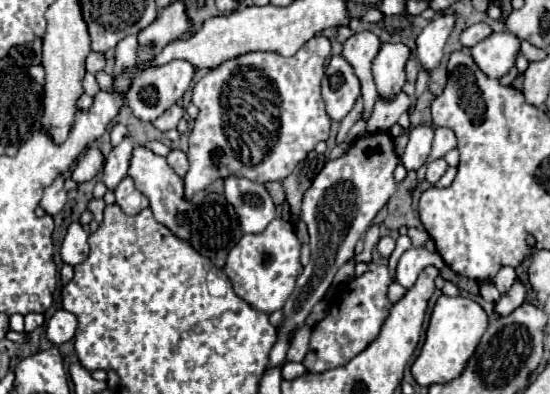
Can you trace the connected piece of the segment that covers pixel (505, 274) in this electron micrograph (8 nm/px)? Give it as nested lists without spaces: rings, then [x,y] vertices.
[[[501,267],[499,273],[493,277],[493,283],[499,289],[499,293],[503,295],[503,293],[509,291],[509,287],[513,285],[515,279],[517,279],[517,275],[515,275],[515,269],[513,267]]]

